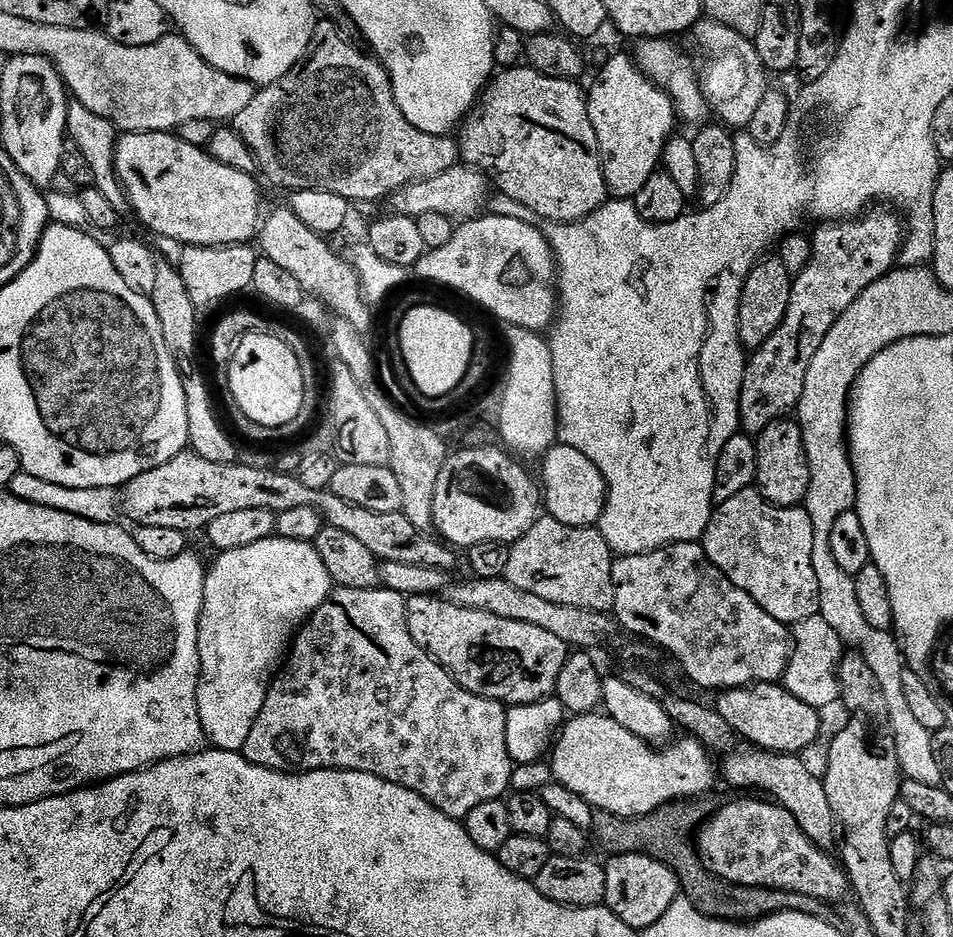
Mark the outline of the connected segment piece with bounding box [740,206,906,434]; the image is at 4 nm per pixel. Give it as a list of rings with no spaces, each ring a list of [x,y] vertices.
[[[884,206],[873,207],[855,218],[824,222],[817,228],[820,229],[810,236],[811,259],[802,271],[795,273],[792,281],[790,306],[786,306],[786,318],[782,318],[782,326],[778,326],[778,330],[770,334],[768,341],[747,357],[740,391],[740,426],[745,433],[755,434],[766,430],[770,422],[783,420],[795,413],[802,398],[802,386],[806,386],[806,370],[810,370],[810,362],[814,354],[818,354],[822,338],[830,334],[830,326],[838,322],[840,315],[858,299],[862,290],[866,290],[897,267],[906,239],[906,224],[901,213]]]

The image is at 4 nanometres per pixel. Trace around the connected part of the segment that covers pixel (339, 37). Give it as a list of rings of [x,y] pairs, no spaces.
[[[324,20],[321,24],[319,21],[313,27],[308,49],[302,59],[285,76],[278,78],[278,82],[263,85],[250,102],[250,106],[246,106],[246,110],[242,110],[242,114],[238,114],[230,122],[231,127],[235,128],[236,133],[242,138],[242,142],[246,142],[246,146],[250,146],[250,150],[256,158],[259,171],[261,173],[265,172],[274,183],[281,184],[282,187],[288,188],[287,190],[305,188],[306,190],[322,190],[330,194],[338,194],[349,202],[355,202],[355,200],[380,200],[383,196],[384,199],[391,197],[392,193],[406,187],[407,184],[413,184],[416,180],[429,180],[432,176],[437,176],[446,170],[457,167],[460,160],[459,143],[451,135],[431,136],[414,126],[410,126],[410,122],[406,122],[406,114],[402,114],[402,110],[394,98],[392,80],[388,76],[387,70],[376,59],[375,55],[369,54],[363,47],[361,48],[355,48],[350,41],[344,40],[343,34],[330,21]]]

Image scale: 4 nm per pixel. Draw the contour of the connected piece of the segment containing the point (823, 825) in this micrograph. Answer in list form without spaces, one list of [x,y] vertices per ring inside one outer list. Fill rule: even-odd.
[[[751,746],[742,748],[733,750],[723,757],[725,759],[724,768],[722,764],[723,783],[725,780],[732,788],[757,788],[760,791],[757,793],[767,794],[775,803],[790,810],[790,814],[794,814],[794,822],[802,826],[810,842],[814,842],[819,848],[825,850],[835,849],[838,844],[838,829],[834,812],[830,810],[830,798],[826,798],[824,781],[809,775],[802,766],[799,755],[787,752],[766,752],[762,748]]]

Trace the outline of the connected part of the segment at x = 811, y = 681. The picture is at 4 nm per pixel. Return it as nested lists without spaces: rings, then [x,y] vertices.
[[[818,614],[806,618],[806,622],[795,625],[794,643],[790,648],[788,668],[784,672],[782,683],[790,694],[794,694],[794,698],[817,710],[828,710],[831,703],[842,696],[840,679],[836,677],[841,659],[842,645],[838,634],[830,630],[830,622],[826,622]]]

